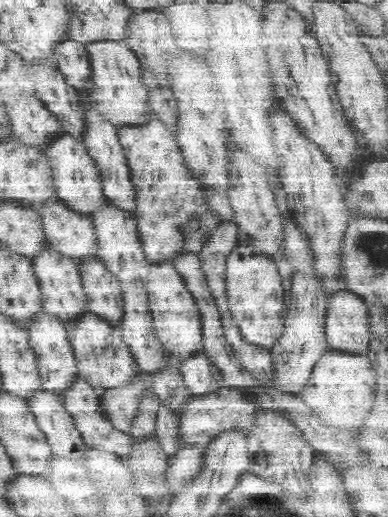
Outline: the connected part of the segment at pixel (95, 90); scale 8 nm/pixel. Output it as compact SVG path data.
M120 37L98 39L87 44L92 64L91 81L86 89L94 111L115 127L145 124L152 114L148 86L144 83L143 72L134 50Z

